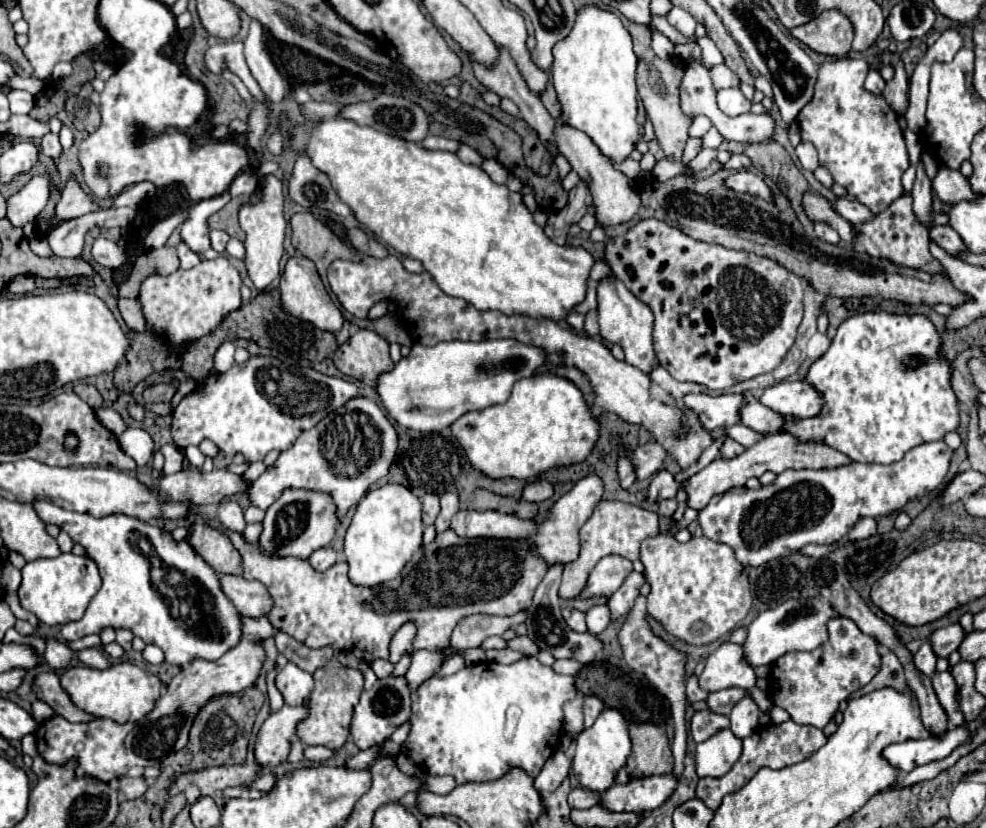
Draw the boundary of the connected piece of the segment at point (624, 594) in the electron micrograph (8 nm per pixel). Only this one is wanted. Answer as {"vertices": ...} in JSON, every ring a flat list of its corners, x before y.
{"vertices":[[632,572,632,574,628,576,628,580,610,596,608,608,610,608,612,620,624,618,624,616,630,612,630,608,634,606,634,598,636,598,636,594,640,592,640,586,644,584,644,580,646,580,646,578,644,578,642,574]]}

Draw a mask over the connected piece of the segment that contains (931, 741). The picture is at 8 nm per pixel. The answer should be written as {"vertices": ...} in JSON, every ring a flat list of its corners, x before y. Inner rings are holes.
{"vertices":[[952,726,940,738,930,736,926,740,908,740,908,742,890,744,882,750,882,758,890,766,898,768,902,774,908,774,916,766,950,756,950,752,960,744,964,744,968,738,970,738,970,732,966,726,956,726,956,728]]}

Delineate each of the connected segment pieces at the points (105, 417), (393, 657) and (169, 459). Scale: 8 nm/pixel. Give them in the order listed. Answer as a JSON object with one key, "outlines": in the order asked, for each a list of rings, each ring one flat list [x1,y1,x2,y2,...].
{"outlines":[[[106,406,94,408,94,416,98,418,98,422,100,422,104,428,108,428,110,432,114,432,116,436,126,430,126,424,122,422,120,414,118,414,116,410,112,410,112,408,106,408]],[[406,622,404,626,400,626,400,630,394,634,392,642,390,642,390,662,396,664,404,654,414,654,412,648,412,640,416,636,416,626,412,622]],[[166,444,161,447,161,453,164,456,165,462,162,469,162,474,174,474,174,472,180,472,182,470,182,452,179,448,172,444]]]}

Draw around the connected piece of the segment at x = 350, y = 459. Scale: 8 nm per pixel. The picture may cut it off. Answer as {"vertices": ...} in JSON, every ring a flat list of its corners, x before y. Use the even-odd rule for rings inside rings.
{"vertices":[[358,396,340,410,328,414,314,428,300,434,292,448,280,452,274,466,252,482,248,498,254,506,266,510,286,488,320,490,334,498,338,516,342,518,352,504,358,504,368,486,382,480,396,456,398,436,390,420,370,398]]}

